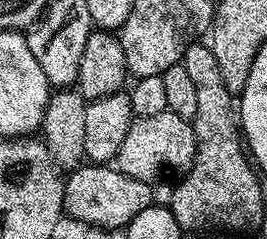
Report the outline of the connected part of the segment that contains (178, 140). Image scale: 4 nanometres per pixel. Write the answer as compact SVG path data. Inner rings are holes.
M166 109L160 112L160 116L144 116L131 121L124 142L120 144L116 166L135 183L150 182L153 178L164 177L165 174L178 176L189 170L194 163L195 148L193 125Z

